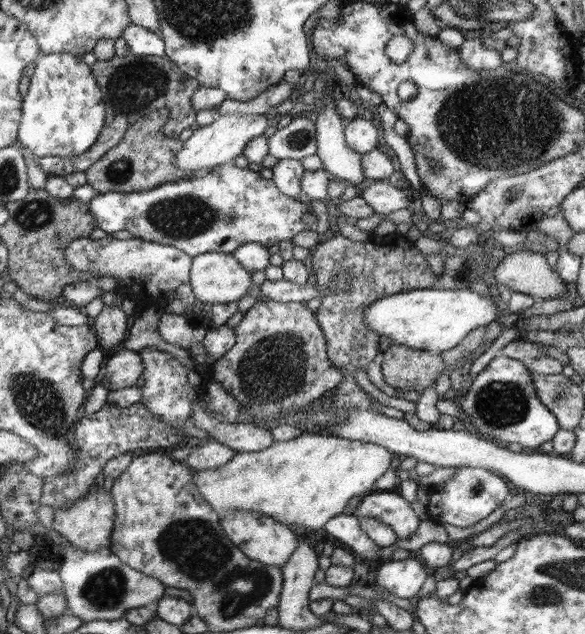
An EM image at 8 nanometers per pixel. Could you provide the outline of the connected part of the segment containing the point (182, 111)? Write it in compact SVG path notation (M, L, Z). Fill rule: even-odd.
M129 53L124 57L114 56L108 60L97 60L91 69L94 77L100 82L101 93L105 96L105 131L101 132L101 139L84 155L66 159L58 156L36 158L44 173L64 177L73 172L85 172L124 139L124 133L132 124L160 108L170 111L170 118L163 124L164 137L178 138L184 129L196 123L197 112L192 109L192 96L201 85L186 76L168 57L144 54L136 56Z

